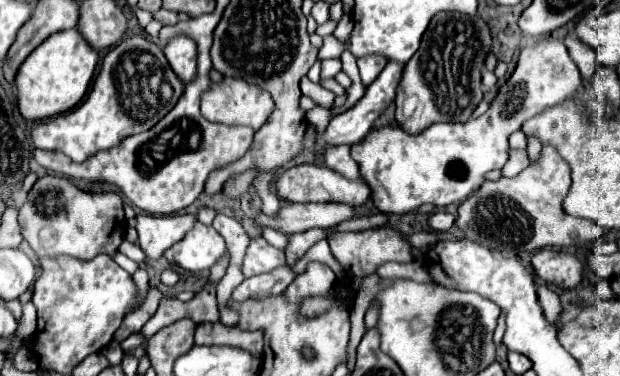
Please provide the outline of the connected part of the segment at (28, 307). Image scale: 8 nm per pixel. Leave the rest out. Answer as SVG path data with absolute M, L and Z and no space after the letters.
M32 300L30 302L26 302L24 306L22 306L22 318L20 318L20 322L18 322L18 332L16 332L16 336L20 338L20 340L26 340L28 336L32 336L36 332L36 306L32 304Z

